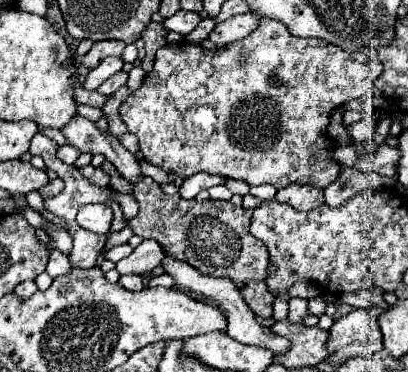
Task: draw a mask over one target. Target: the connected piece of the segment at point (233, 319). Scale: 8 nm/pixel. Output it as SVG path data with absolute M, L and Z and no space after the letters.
M164 255L162 267L164 267L164 273L168 273L180 289L184 289L184 291L188 291L188 293L194 293L194 295L202 295L204 299L208 299L208 301L212 301L214 305L220 307L220 311L226 315L226 321L228 321L226 333L228 333L232 339L236 339L236 341L240 341L240 343L246 343L246 345L268 347L272 353L282 353L282 351L286 351L286 347L290 347L288 339L274 335L268 327L264 327L264 325L258 323L258 319L256 319L254 313L246 307L242 295L236 291L236 287L234 287L234 283L230 283L230 279L218 279L218 277L202 275L200 271L196 271L196 269L190 267L188 263L182 263L182 261L178 261L178 259L170 257L170 255Z

